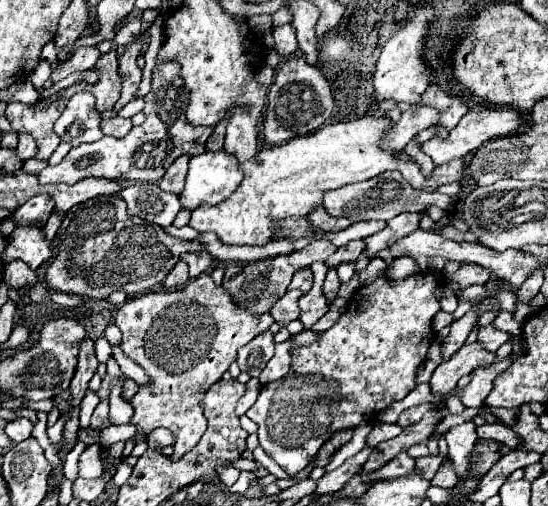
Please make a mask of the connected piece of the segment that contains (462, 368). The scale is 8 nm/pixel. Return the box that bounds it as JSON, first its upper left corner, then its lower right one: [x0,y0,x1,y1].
[430,343,496,409]

